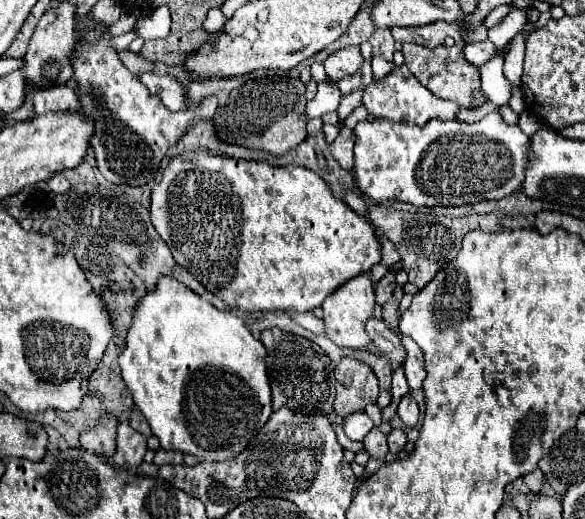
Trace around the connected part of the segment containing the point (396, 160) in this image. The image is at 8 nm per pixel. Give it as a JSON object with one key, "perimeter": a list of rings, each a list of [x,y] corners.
{"perimeter":[[[495,111],[477,123],[465,121],[439,121],[433,119],[423,127],[391,123],[383,119],[363,121],[355,127],[355,181],[359,189],[373,201],[405,201],[423,207],[451,207],[469,205],[479,201],[497,201],[521,187],[525,181],[525,167],[529,167],[529,137],[517,127],[503,121]]]}

